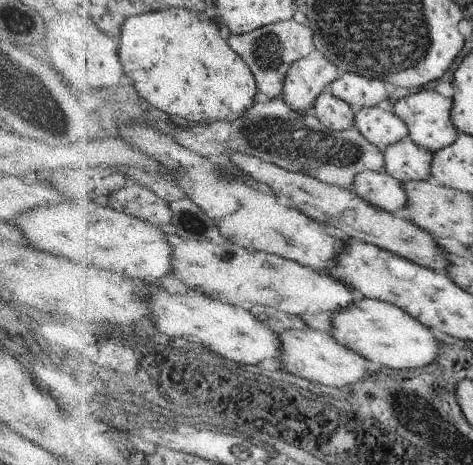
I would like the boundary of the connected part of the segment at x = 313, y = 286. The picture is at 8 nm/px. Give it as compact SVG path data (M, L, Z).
M177 233L169 239L174 248L174 276L197 291L233 305L249 309L262 305L294 315L327 312L331 316L351 306L355 298L352 288L337 278L278 254L246 248L230 240L226 244L188 240Z

